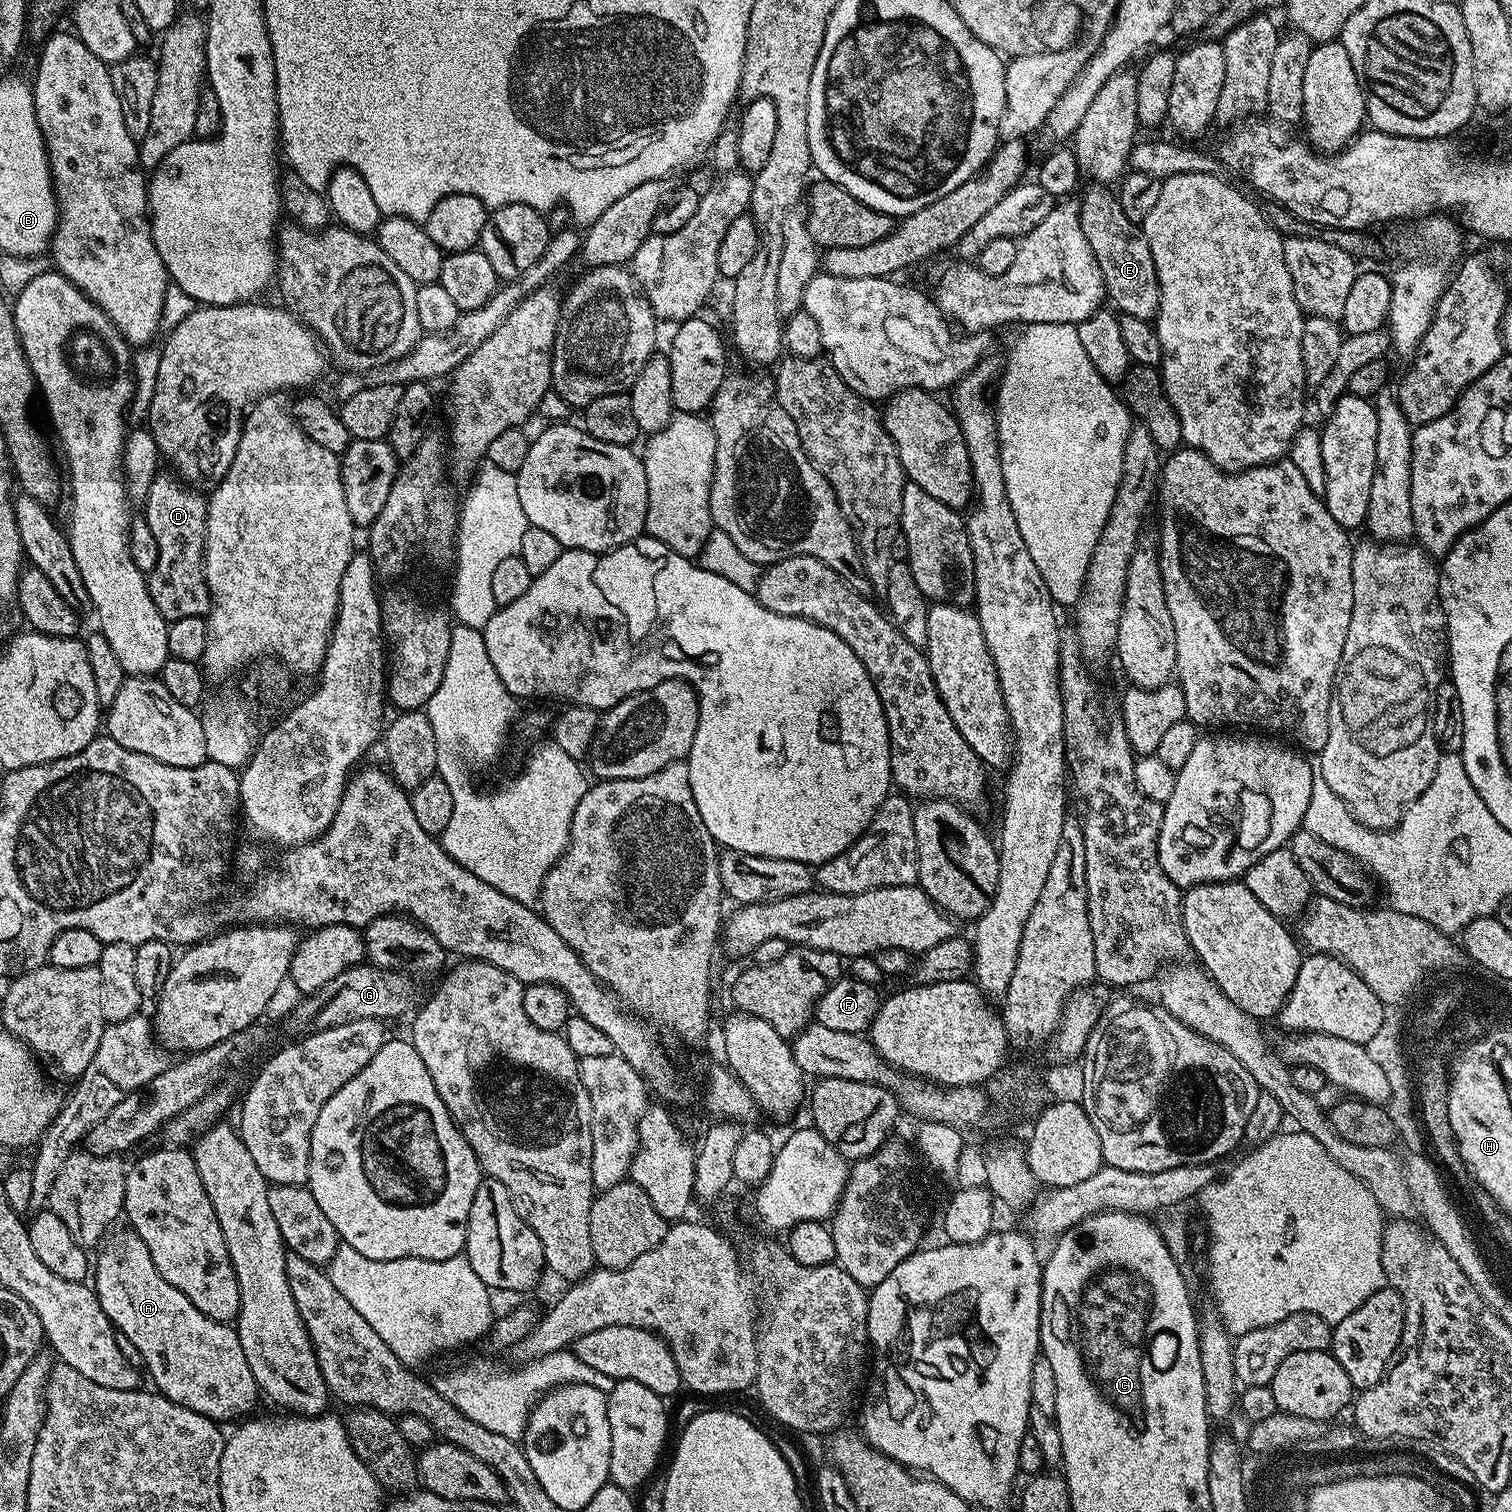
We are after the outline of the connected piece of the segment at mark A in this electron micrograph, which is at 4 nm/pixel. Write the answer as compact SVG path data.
M124 1226L121 1232L109 1231L96 1253L94 1287L98 1302L102 1310L106 1310L106 1318L110 1318L113 1329L119 1335L130 1338L134 1346L138 1346L138 1354L142 1354L144 1359L143 1367L146 1372L148 1368L156 1383L153 1384L155 1391L175 1404L186 1406L217 1422L239 1421L247 1417L247 1412L256 1404L258 1389L235 1327L202 1314L202 1310L198 1310L198 1306L194 1306L194 1302L190 1302L190 1298L186 1298L182 1290L174 1290L174 1286L170 1286L170 1282L166 1282L166 1278L158 1274L158 1266L154 1266L154 1258L150 1258L146 1242L142 1242L142 1238L131 1227Z

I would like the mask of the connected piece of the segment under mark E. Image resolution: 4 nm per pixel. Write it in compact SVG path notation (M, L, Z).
M1092 186L1079 201L1082 234L1086 242L1090 242L1090 250L1094 250L1094 258L1098 258L1098 266L1102 270L1104 290L1109 301L1113 300L1115 311L1125 316L1155 321L1156 312L1160 309L1160 283L1154 266L1154 254L1150 254L1150 246L1146 242L1141 225L1130 222L1120 205L1120 197L1115 191L1104 186Z

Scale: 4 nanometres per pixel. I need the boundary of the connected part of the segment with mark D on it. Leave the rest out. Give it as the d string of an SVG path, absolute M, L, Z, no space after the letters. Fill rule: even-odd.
M161 471L143 493L144 512L142 518L150 526L154 534L154 542L158 542L158 563L152 572L147 573L148 589L154 598L154 606L158 606L158 614L169 622L178 618L207 617L212 608L212 595L204 577L204 535L206 534L206 518L208 517L208 501L203 491L184 483L171 471Z

